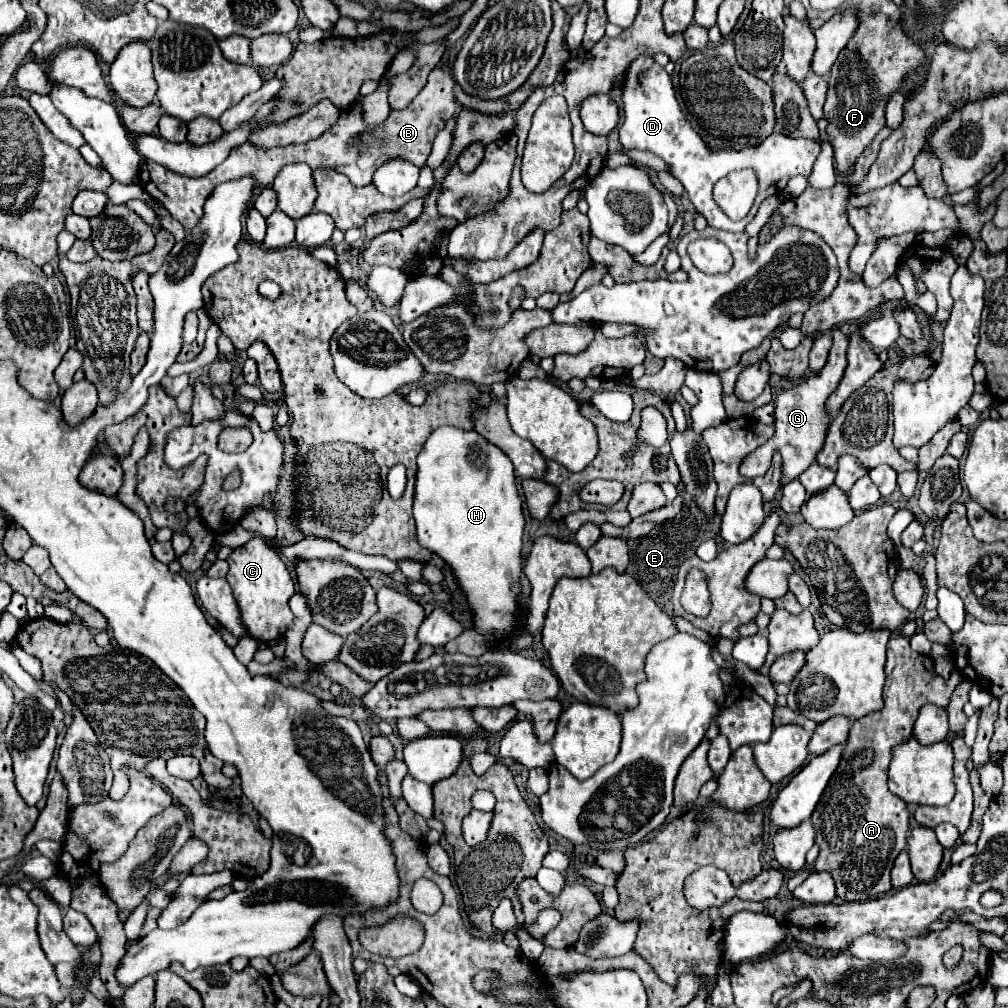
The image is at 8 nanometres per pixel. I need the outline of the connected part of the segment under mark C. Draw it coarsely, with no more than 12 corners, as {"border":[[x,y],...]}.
{"border":[[262,538],[234,548],[226,580],[248,634],[280,640],[294,580]]}

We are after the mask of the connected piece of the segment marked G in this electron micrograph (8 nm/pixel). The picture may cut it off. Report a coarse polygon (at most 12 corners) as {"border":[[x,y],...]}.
{"border":[[834,330],[826,366],[776,394],[772,440],[780,486],[824,446],[826,400],[844,376],[848,336]]}

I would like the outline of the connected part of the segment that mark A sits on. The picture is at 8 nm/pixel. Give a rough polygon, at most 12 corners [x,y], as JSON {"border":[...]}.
{"border":[[890,638],[884,708],[852,724],[812,812],[846,902],[892,890],[910,810],[886,784],[918,710],[964,680]]}

